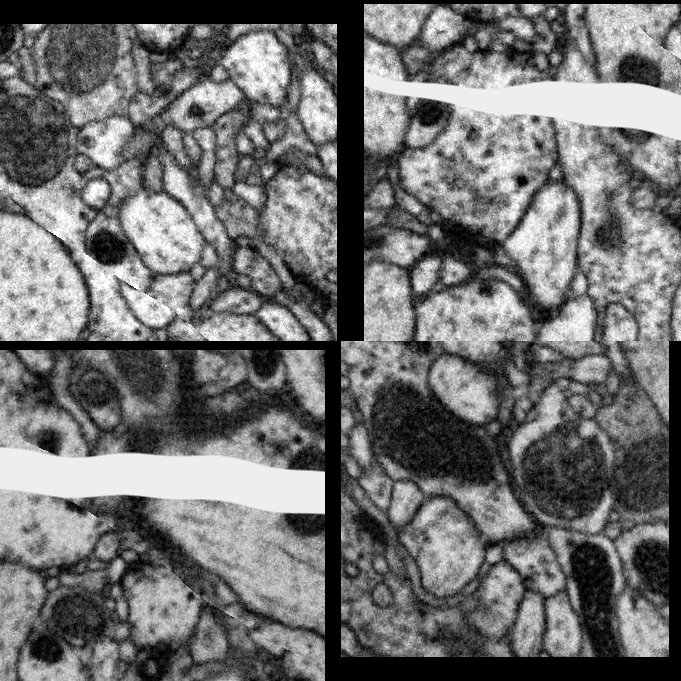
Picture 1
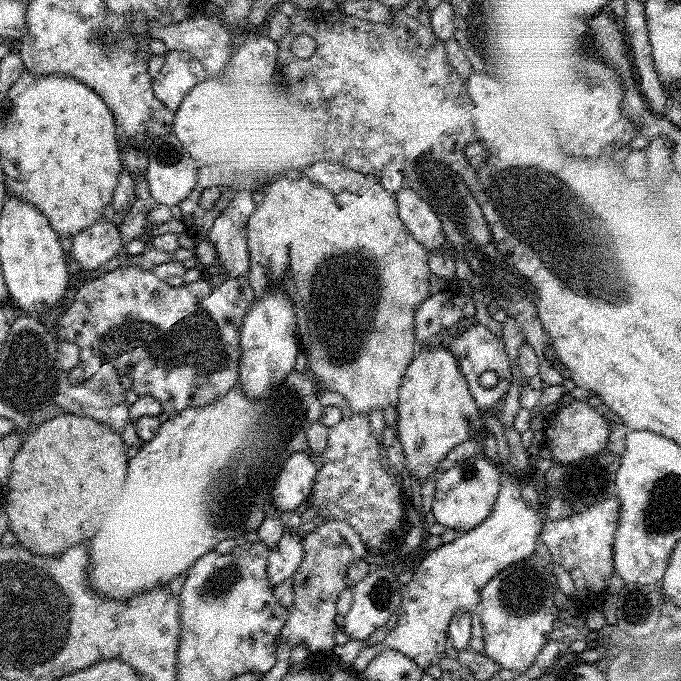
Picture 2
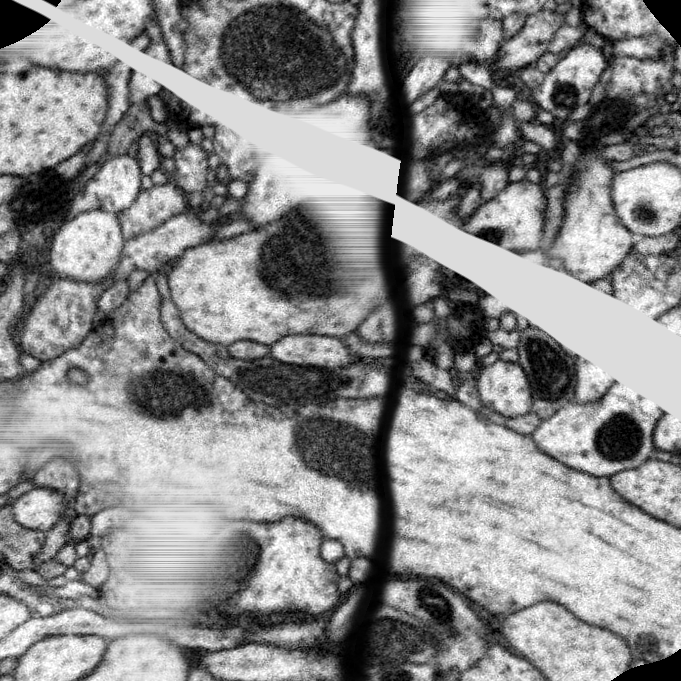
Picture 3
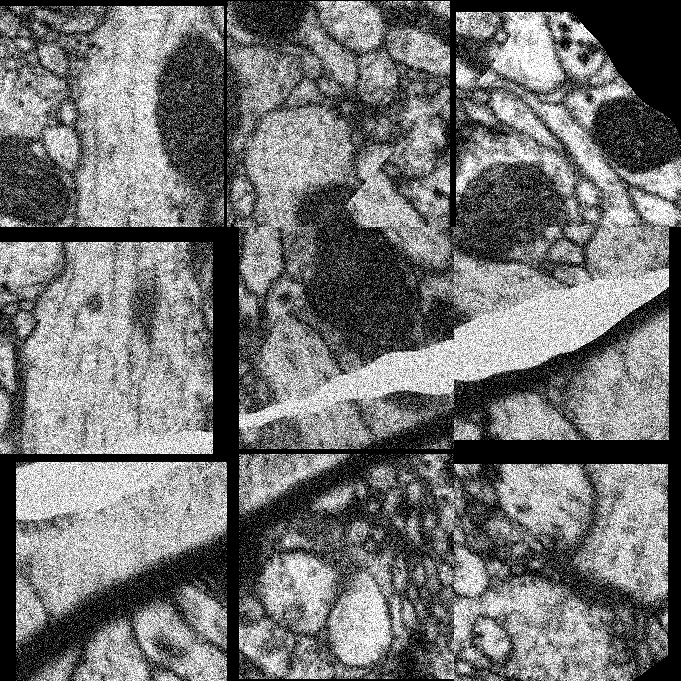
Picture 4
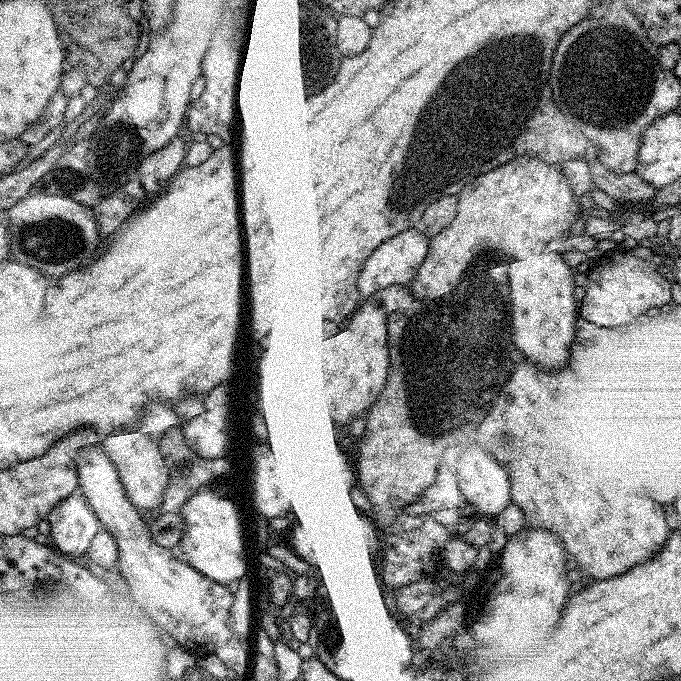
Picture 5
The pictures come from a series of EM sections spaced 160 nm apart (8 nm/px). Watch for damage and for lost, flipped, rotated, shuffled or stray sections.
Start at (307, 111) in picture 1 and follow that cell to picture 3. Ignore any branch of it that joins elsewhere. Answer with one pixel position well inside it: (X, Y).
(40, 510)

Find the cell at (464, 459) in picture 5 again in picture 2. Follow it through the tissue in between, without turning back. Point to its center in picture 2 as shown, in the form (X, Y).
(296, 482)

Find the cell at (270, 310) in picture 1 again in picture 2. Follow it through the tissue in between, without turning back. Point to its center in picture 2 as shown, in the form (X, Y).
(423, 221)

